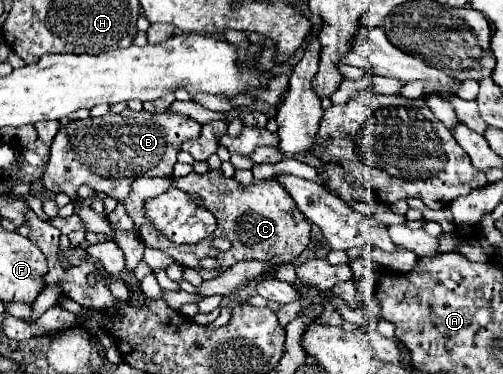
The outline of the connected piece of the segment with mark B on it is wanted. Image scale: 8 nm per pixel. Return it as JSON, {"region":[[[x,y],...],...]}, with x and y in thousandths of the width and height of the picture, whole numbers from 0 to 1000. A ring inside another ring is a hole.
{"region":[[[247,294],[243,305],[135,326],[103,380],[83,487],[99,513],[127,513],[143,535],[163,492],[215,524],[250,524],[274,471],[342,471],[362,380],[394,369],[398,348],[402,337],[374,310],[346,299],[298,305],[286,294]]]}

